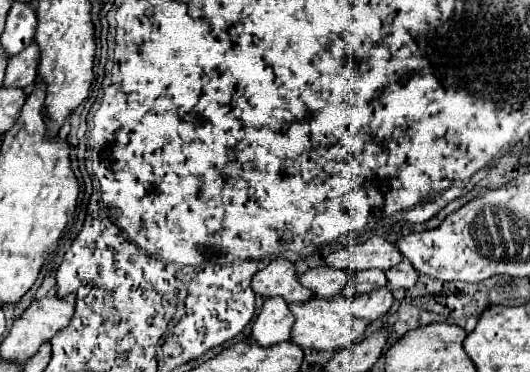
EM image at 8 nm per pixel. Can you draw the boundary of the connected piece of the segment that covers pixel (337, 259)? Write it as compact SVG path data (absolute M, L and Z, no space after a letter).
M372 237L364 243L349 242L340 251L334 251L326 257L328 267L344 271L358 271L370 267L386 271L388 267L394 267L400 261L400 251L384 237Z

